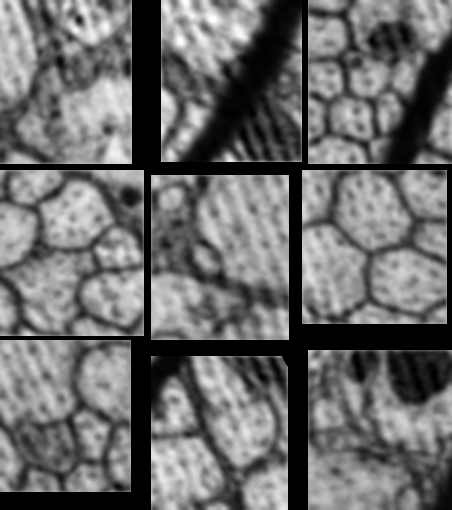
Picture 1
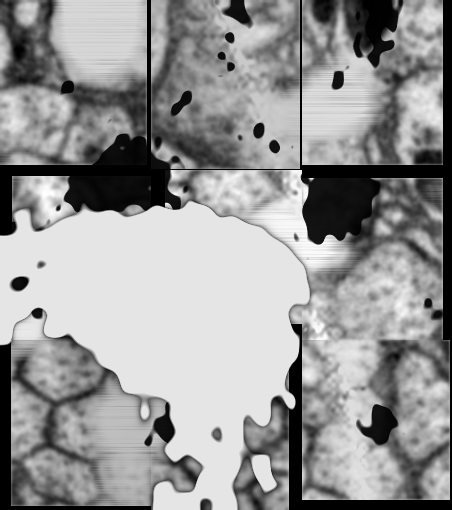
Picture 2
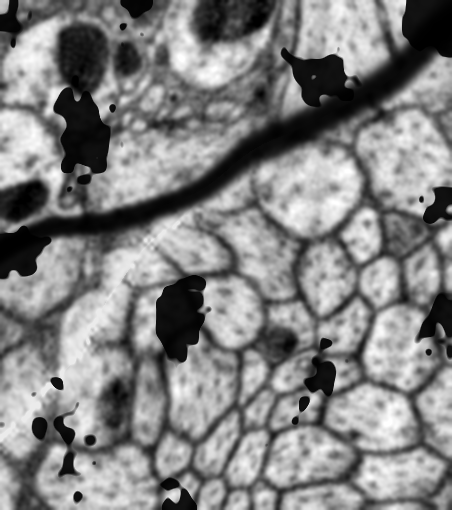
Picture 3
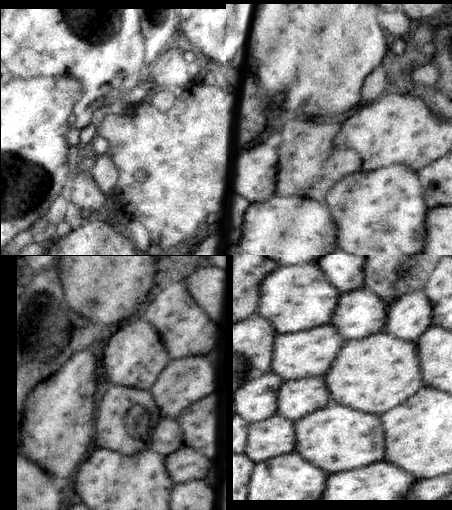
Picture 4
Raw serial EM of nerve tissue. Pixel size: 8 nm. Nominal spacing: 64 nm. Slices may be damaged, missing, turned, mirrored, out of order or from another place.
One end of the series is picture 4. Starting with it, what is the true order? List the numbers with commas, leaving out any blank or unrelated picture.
4, 1, 2, 3

